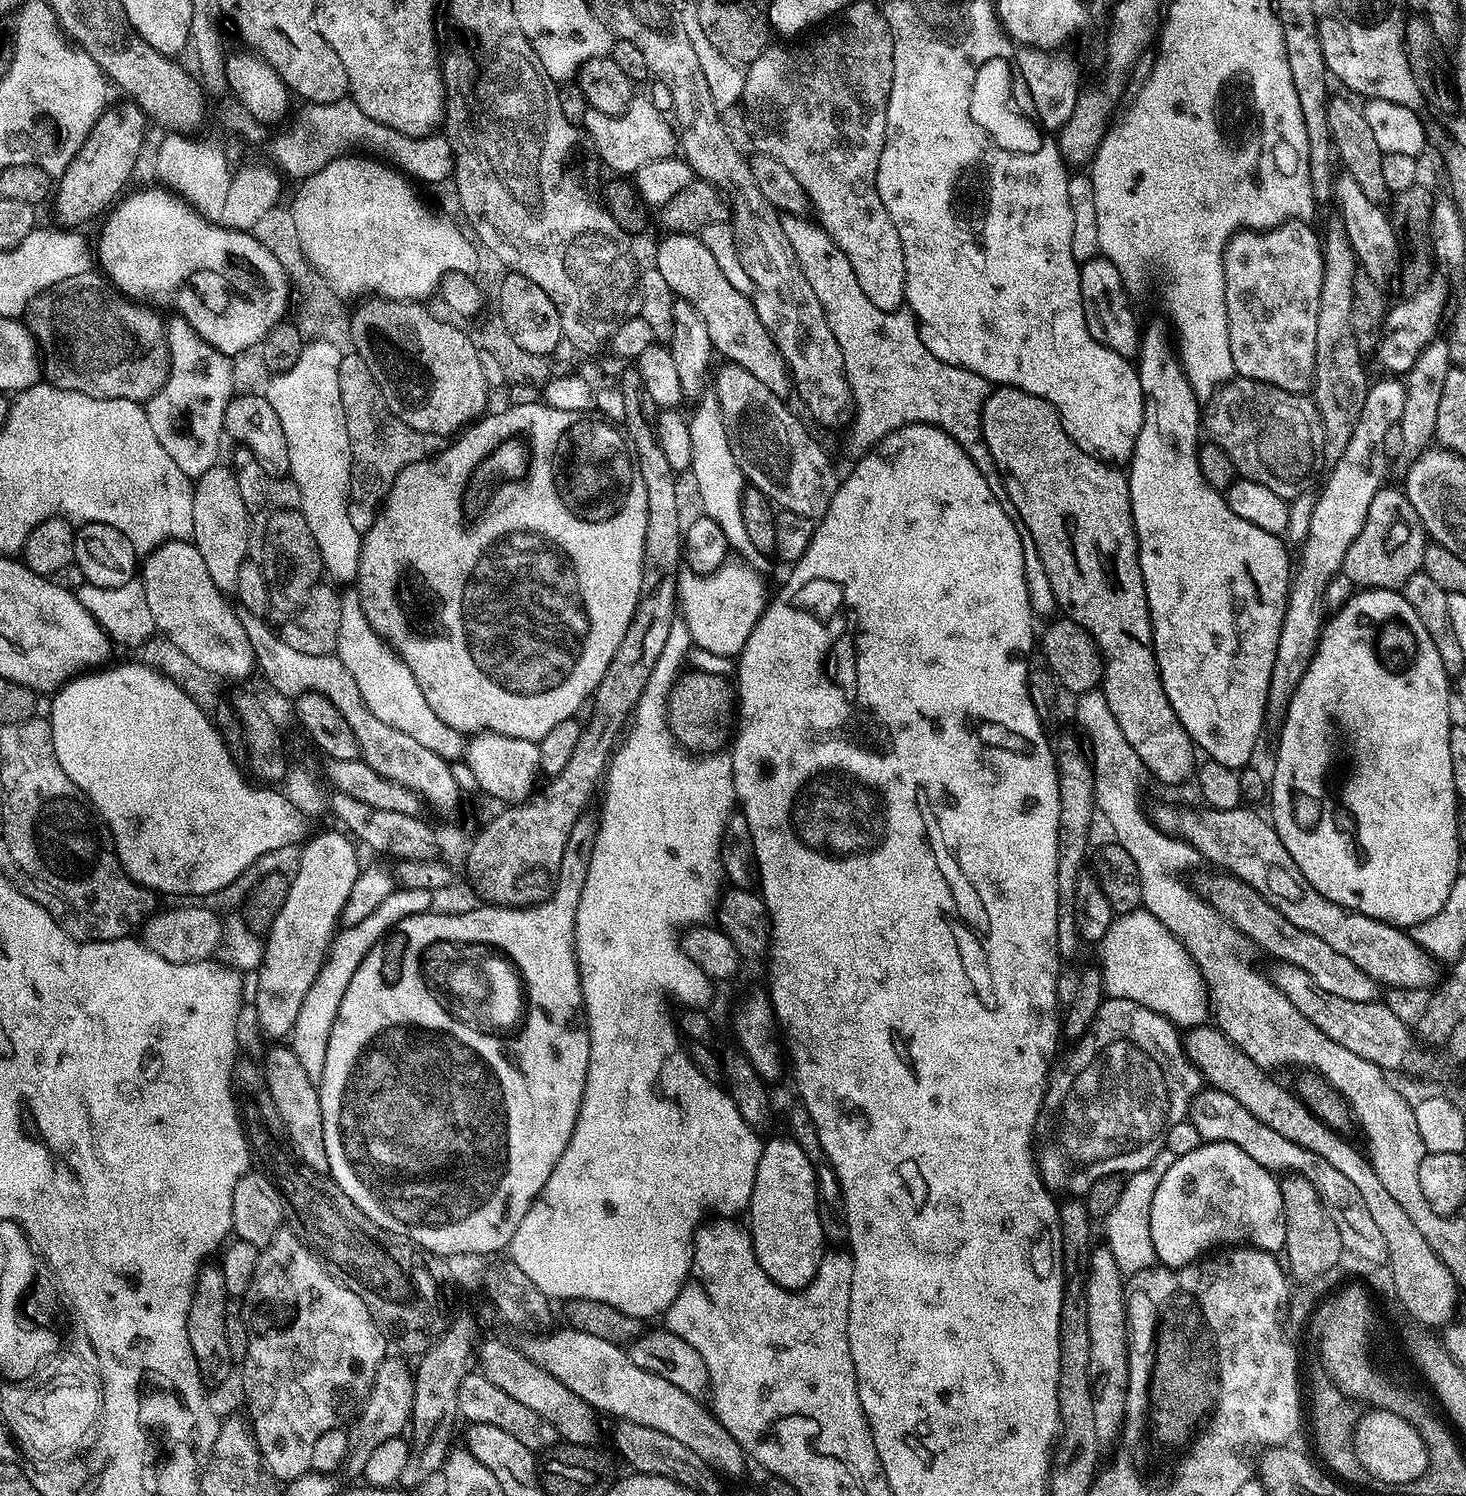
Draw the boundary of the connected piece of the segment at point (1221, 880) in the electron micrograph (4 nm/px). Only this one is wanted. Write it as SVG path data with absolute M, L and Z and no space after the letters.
M1220 874L1216 885L1212 888L1210 898L1224 917L1239 932L1247 936L1261 953L1269 952L1270 955L1277 956L1277 961L1306 970L1306 974L1310 974L1310 978L1314 978L1314 982L1318 982L1318 986L1322 986L1326 994L1346 998L1346 1002L1371 1004L1377 999L1378 985L1368 977L1366 970L1358 970L1358 966L1354 966L1350 958L1338 954L1338 950L1322 942L1322 938L1314 938L1314 934L1306 934L1306 930L1298 930L1294 922L1290 922L1277 908L1270 906L1270 902L1266 902L1266 898L1262 898L1258 890L1254 890L1249 884L1243 884L1231 875Z

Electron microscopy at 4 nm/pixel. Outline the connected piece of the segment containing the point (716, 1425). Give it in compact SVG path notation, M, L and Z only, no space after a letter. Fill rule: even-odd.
M561 1326L557 1332L528 1336L524 1341L519 1341L518 1347L522 1354L526 1354L526 1358L530 1358L530 1362L534 1362L534 1366L542 1366L546 1374L554 1374L554 1378L558 1378L558 1382L562 1382L566 1390L578 1394L578 1398L582 1398L582 1402L586 1402L593 1410L599 1413L610 1412L614 1418L630 1420L642 1426L650 1426L654 1430L662 1430L664 1434L670 1434L684 1446L690 1446L690 1450L694 1450L698 1458L702 1458L717 1470L722 1472L743 1470L744 1460L746 1461L744 1449L724 1429L715 1415L709 1409L707 1412L700 1405L701 1401L697 1397L686 1394L686 1390L678 1390L674 1382L666 1382L666 1378L658 1378L658 1374L650 1374L650 1370L642 1370L642 1366L634 1366L634 1362L621 1345L606 1342L606 1338L594 1338L594 1334L582 1334L582 1330Z

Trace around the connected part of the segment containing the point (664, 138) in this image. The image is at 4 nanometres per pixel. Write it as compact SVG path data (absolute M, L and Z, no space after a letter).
M644 98L644 100L637 99L625 110L622 116L602 114L598 110L588 107L582 121L582 128L594 142L596 152L599 154L605 169L613 168L616 172L632 172L632 174L636 174L639 173L642 166L646 166L650 162L664 160L667 156L673 155L677 151L678 136L675 131L672 133L673 125L670 120L670 125L668 125L668 120L669 117L665 113L660 112L652 105L651 99Z

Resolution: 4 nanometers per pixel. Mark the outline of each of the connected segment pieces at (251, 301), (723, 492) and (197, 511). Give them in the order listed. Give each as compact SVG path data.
M164 186L155 187L156 188L144 188L141 192L129 191L127 195L107 213L105 217L107 220L103 224L98 238L98 262L103 268L101 269L103 275L121 295L127 296L129 300L158 310L161 310L160 308L173 308L172 312L175 313L175 315L185 319L189 326L191 326L203 340L210 346L214 346L214 350L218 350L226 357L236 358L241 354L247 353L244 351L246 351L247 348L254 347L255 344L256 347L263 345L272 327L285 319L284 311L288 308L288 292L290 293L290 285L288 276L282 270L282 262L278 262L278 258L274 258L274 254L270 254L270 250L266 250L266 246L262 246L262 242L258 242L258 238L254 238L251 232L226 228L220 222L208 220L194 205L189 204L183 196Z
M705 395L696 413L688 420L690 430L690 442L692 443L692 467L691 475L696 475L696 488L700 491L700 504L703 515L709 516L718 526L722 526L722 534L726 534L729 549L733 553L741 552L746 559L757 559L754 545L750 543L750 537L746 534L746 522L744 521L744 505L746 493L746 481L744 471L738 466L734 458L732 441L728 435L728 427L725 424L720 402L715 395Z
M217 466L206 471L195 481L194 487L194 534L191 542L206 562L207 573L220 592L235 593L239 574L249 559L248 516L250 509L242 502L236 473L231 467Z

